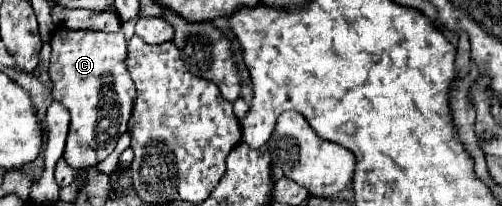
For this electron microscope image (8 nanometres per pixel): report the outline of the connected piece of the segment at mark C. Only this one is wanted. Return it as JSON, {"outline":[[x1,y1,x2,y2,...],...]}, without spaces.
{"outline":[[59,29,51,39,51,47,53,51,51,51,49,75,53,81,53,97,55,101,63,103,71,113,71,129,69,129,63,159,75,171,95,167,97,163,101,163,105,157,111,155,119,137,127,131,127,121,133,109,135,89,125,69,127,41,123,37,123,31,105,33,105,31,69,31,69,29,61,31]]}

